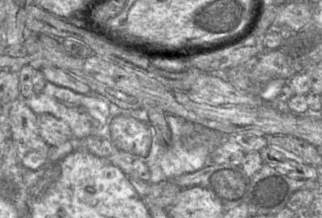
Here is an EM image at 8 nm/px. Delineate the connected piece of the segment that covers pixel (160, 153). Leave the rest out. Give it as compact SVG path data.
M166 114L166 121L172 133L171 145L169 147L164 147L155 135L151 145L150 152L144 158L144 162L148 165L151 173L150 180L148 182L149 184L155 184L165 180L173 180L180 175L193 173L204 168L209 162L209 158L212 151L224 139L218 132L203 132L203 134L209 138L207 143L203 143L192 149L187 149L184 146L184 137L186 135L191 134L195 131L212 130L205 128L203 126L197 126L196 124L188 122L173 114Z

